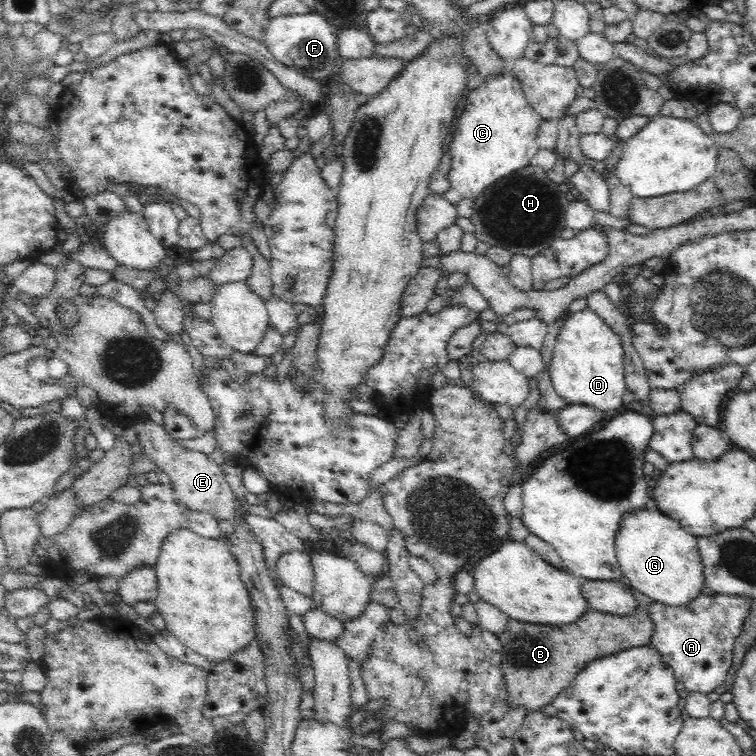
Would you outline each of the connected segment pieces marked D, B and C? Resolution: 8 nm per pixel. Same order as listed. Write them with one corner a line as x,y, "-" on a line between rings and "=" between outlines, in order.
590,307
570,314
552,349
549,373
552,385
567,405
588,405
600,411
623,404
625,384
623,340
=
638,606
624,616
588,610
570,624
532,624
509,619
506,628
497,634
504,650
502,671
508,687
508,704
523,706
528,713
536,712
551,704
592,660
651,645
655,624
645,606
=
472,65
466,85
470,92
449,145
451,166
447,179
449,189
456,190
461,198
474,201
486,188
531,164
540,149
537,132
543,118
522,93
520,81
508,70
484,79

